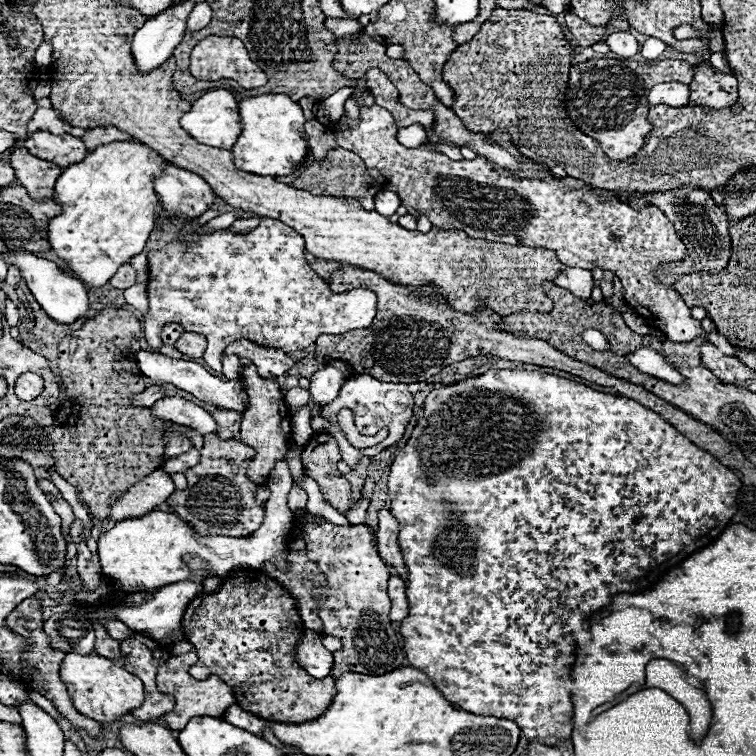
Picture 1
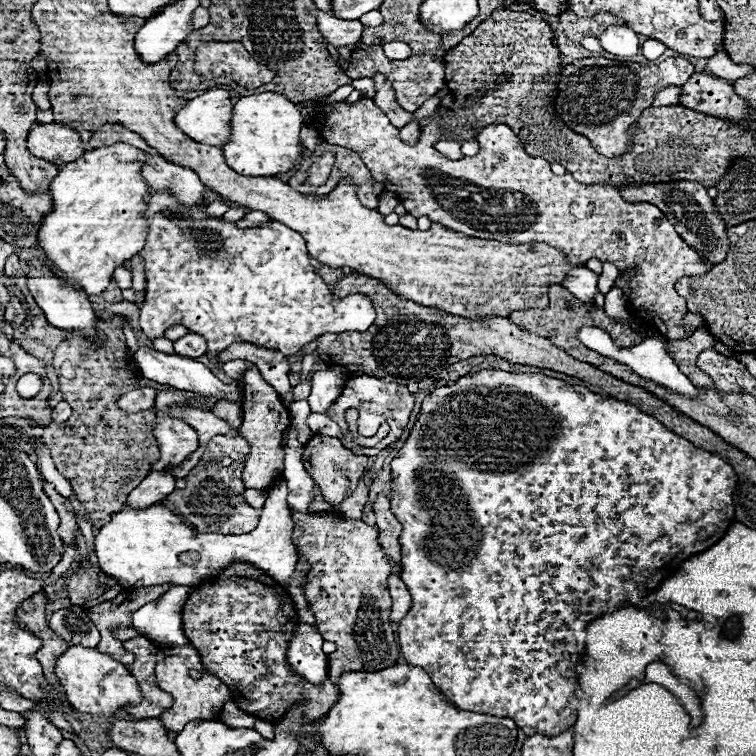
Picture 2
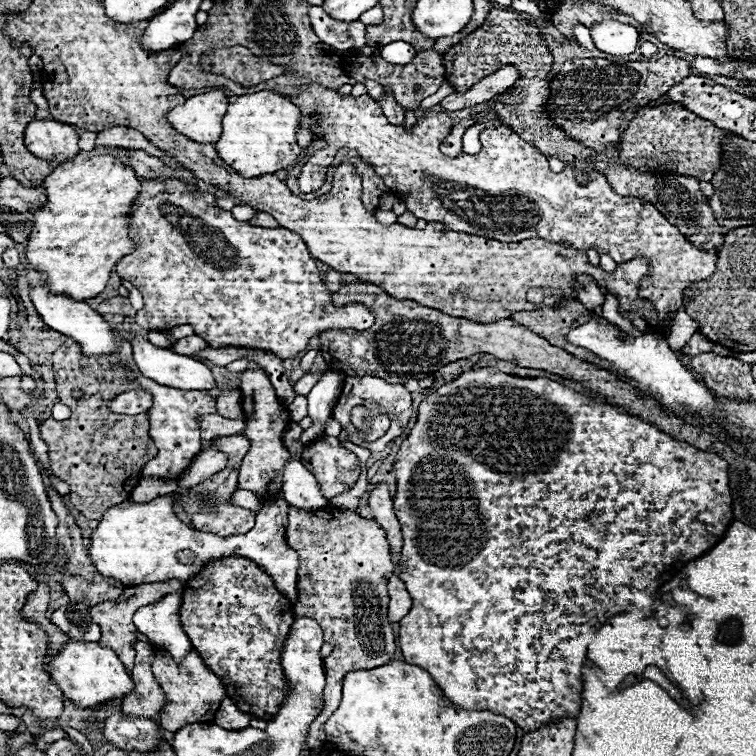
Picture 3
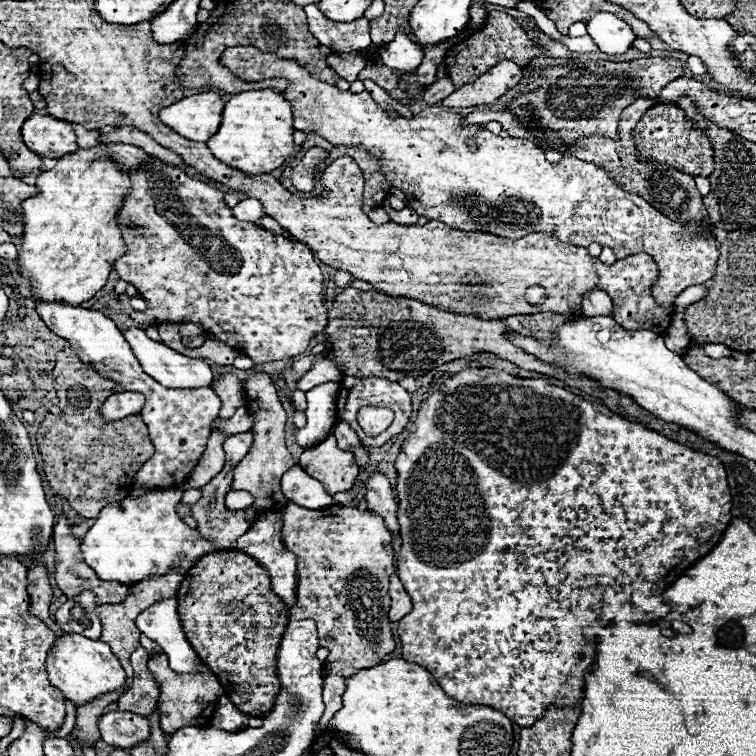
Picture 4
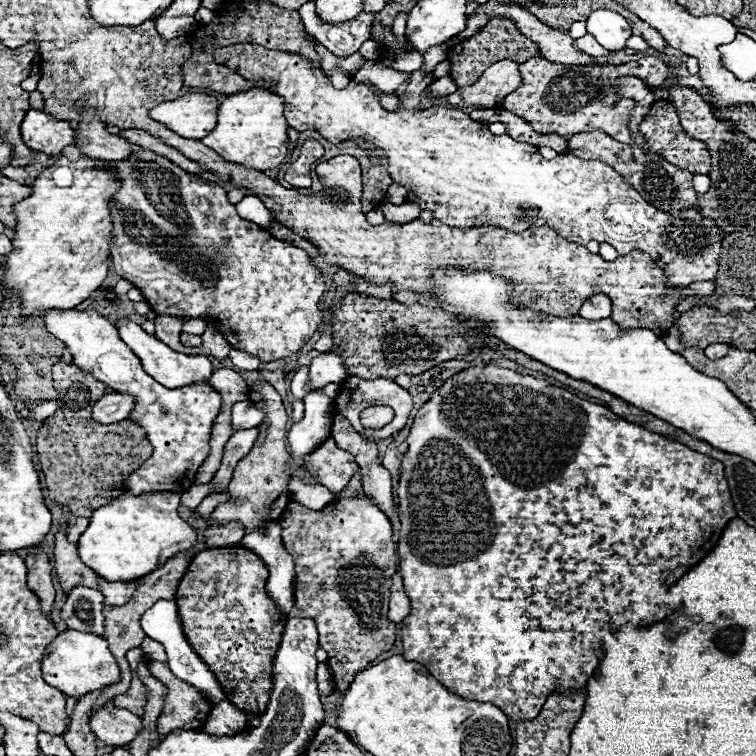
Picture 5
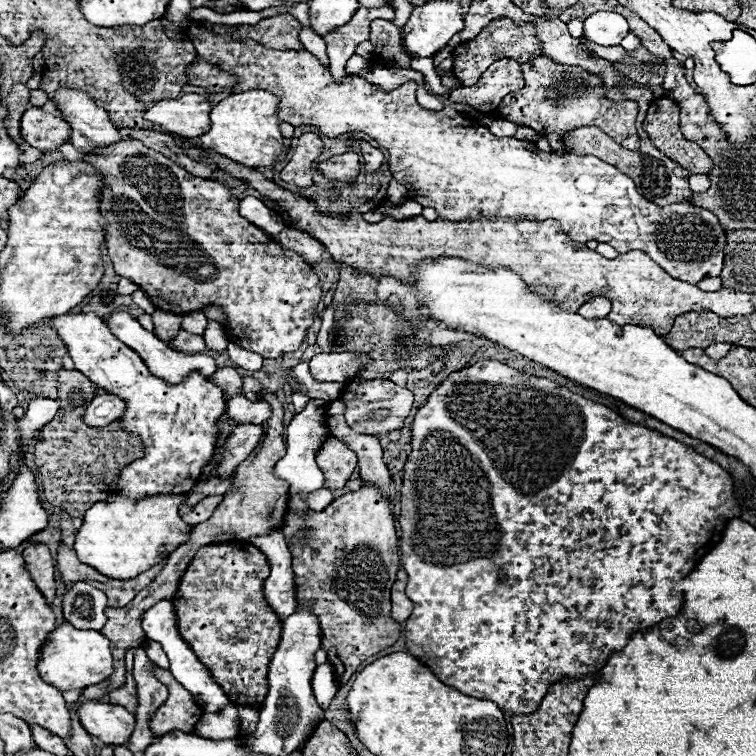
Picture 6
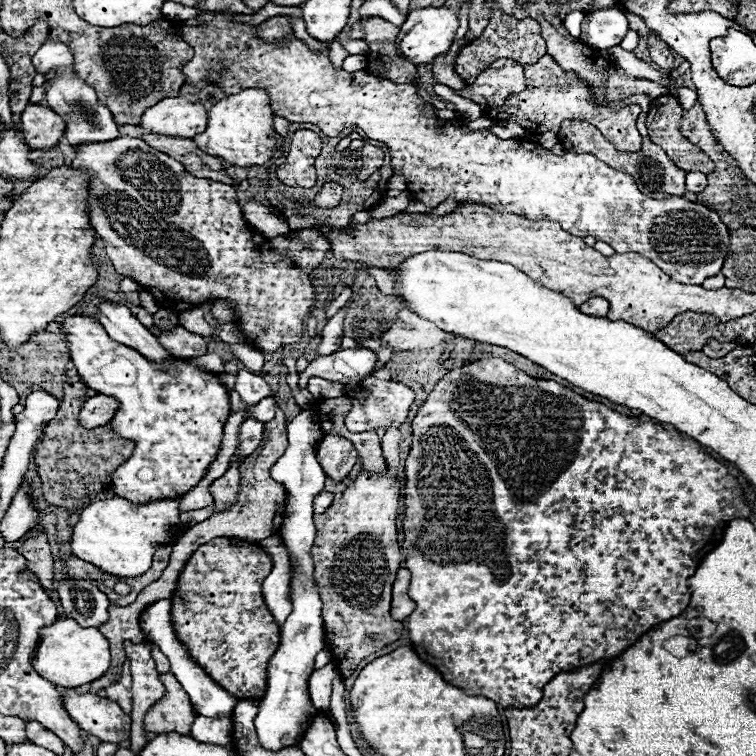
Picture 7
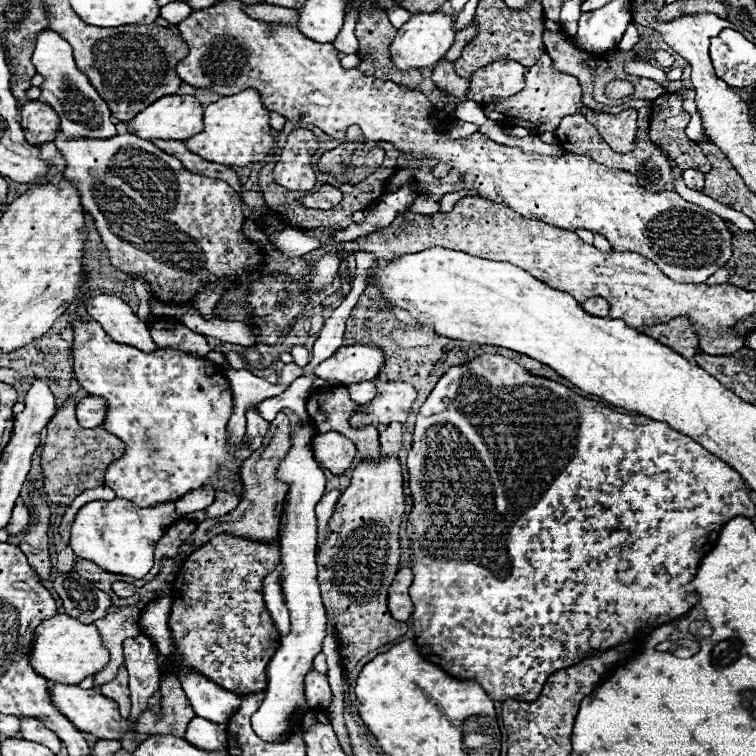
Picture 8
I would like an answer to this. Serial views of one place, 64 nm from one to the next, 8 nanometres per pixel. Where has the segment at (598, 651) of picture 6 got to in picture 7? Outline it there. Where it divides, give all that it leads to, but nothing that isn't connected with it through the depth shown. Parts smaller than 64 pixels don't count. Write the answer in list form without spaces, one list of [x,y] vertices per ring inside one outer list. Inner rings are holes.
[[[496,356],[480,358],[472,364],[450,370],[418,410],[412,422],[412,432],[412,450],[406,458],[406,518],[402,522],[402,548],[406,552],[406,568],[412,572],[408,596],[416,602],[416,610],[408,616],[412,648],[424,662],[436,666],[446,682],[452,682],[468,694],[482,694],[504,708],[536,706],[542,698],[542,688],[556,674],[610,660],[632,646],[644,632],[670,620],[674,608],[652,606],[662,604],[696,572],[700,560],[718,546],[730,520],[748,518],[752,512],[736,476],[730,474],[722,462],[714,460],[696,440],[680,434],[668,424],[654,422],[648,416],[622,416],[600,402],[590,402],[578,396],[558,382],[532,378],[514,364]]]

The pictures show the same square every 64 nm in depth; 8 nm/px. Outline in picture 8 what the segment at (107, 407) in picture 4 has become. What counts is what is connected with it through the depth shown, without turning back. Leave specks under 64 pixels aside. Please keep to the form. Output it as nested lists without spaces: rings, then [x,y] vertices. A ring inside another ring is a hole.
[[[86,396],[76,404],[76,418],[80,422],[80,426],[84,428],[96,428],[104,422],[104,414],[106,414],[106,400],[104,398],[94,398],[94,396]]]

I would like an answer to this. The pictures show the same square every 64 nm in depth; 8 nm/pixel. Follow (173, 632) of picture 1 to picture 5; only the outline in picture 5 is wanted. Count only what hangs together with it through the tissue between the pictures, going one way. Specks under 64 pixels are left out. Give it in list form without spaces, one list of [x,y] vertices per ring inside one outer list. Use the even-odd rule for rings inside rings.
[[[160,600],[156,602],[150,610],[144,612],[142,620],[142,630],[146,632],[148,638],[160,642],[168,654],[168,668],[172,670],[172,674],[184,682],[188,682],[190,686],[194,686],[196,690],[204,692],[208,702],[212,706],[218,706],[220,700],[224,700],[224,692],[220,690],[220,684],[216,682],[214,674],[208,670],[208,666],[204,666],[204,662],[200,662],[200,658],[196,658],[196,652],[192,650],[192,646],[188,646],[188,640],[184,638],[184,632],[182,632],[182,626],[180,626],[180,618],[178,618],[178,612],[176,612],[176,602],[174,600]]]

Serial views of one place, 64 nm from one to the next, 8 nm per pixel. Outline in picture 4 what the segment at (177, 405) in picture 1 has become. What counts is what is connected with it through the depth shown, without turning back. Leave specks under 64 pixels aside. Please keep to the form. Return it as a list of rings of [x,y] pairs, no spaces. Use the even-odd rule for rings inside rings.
[[[246,406],[236,408],[236,414],[234,414],[230,420],[224,420],[224,422],[214,420],[214,424],[212,424],[212,428],[220,428],[220,430],[226,432],[228,436],[230,436],[230,434],[248,432],[248,430],[252,430],[252,426],[254,426],[254,418],[252,418],[252,414],[248,412]]]

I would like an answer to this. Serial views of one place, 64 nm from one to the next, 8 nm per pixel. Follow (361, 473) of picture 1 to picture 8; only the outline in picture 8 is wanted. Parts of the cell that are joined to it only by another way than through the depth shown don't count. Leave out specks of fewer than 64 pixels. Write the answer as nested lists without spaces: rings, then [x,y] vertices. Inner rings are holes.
[[[334,430],[316,434],[312,438],[312,450],[316,460],[336,476],[344,474],[356,458],[356,446],[352,440]]]

